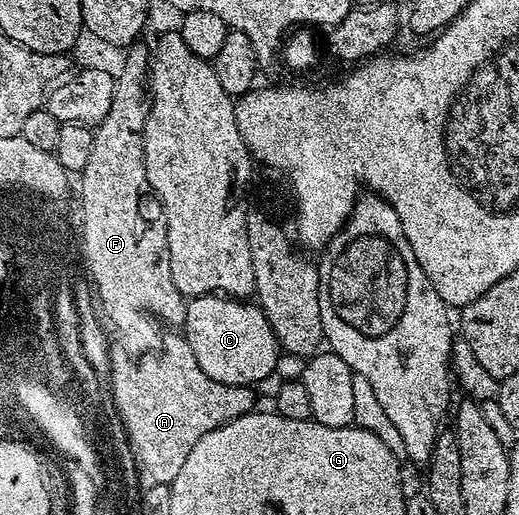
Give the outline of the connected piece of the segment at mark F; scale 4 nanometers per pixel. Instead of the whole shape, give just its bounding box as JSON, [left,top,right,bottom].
[81,43,186,355]

